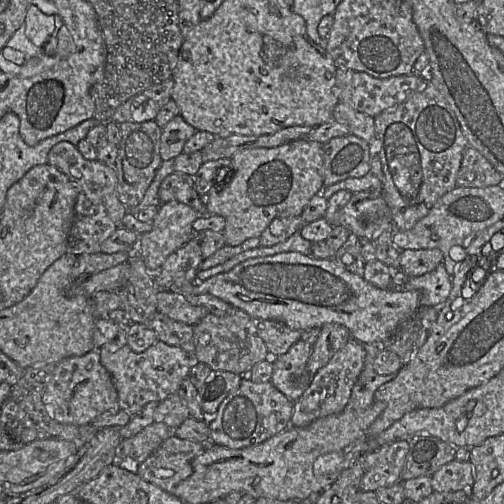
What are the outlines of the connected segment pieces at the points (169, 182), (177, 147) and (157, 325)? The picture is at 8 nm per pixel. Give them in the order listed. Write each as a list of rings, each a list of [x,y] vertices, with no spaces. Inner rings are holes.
[[[174,171],[160,184],[158,196],[161,204],[177,201],[190,206],[199,215],[207,215],[207,206],[195,190],[194,176]]]
[[[180,115],[172,118],[163,128],[160,139],[160,156],[163,161],[171,160],[183,152],[183,146],[197,130]]]
[[[156,312],[150,322],[150,327],[156,332],[158,340],[182,348],[193,358],[195,351],[193,326]]]

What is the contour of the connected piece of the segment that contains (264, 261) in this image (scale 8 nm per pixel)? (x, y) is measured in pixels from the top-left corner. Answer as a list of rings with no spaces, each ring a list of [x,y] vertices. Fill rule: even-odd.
[[[283,252],[246,260],[230,271],[196,281],[195,294],[210,294],[239,308],[255,319],[281,322],[293,330],[305,331],[333,323],[345,326],[353,339],[362,344],[387,343],[397,329],[421,308],[419,291],[401,288],[378,288],[364,277],[339,266],[335,259],[319,259],[300,252]]]

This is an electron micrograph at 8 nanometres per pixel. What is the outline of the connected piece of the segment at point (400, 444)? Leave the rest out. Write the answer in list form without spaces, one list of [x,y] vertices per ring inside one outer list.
[[[401,439],[364,454],[364,475],[361,491],[377,491],[401,480],[407,455],[408,439]]]

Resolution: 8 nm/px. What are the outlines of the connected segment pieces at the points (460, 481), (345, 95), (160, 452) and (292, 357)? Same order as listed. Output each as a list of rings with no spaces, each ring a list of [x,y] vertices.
[[[453,460],[440,467],[431,480],[435,492],[470,489],[474,483],[474,467],[470,461]]]
[[[337,68],[336,83],[337,96],[340,101],[348,104],[355,110],[376,117],[383,111],[403,103],[410,96],[421,92],[426,88],[427,79],[425,76],[413,72],[409,75],[393,76],[386,79],[374,78],[373,76],[360,71],[346,68]]]
[[[172,433],[145,461],[136,466],[136,473],[143,480],[172,494],[172,490],[192,474],[192,460],[202,454],[207,445],[181,439]]]
[[[300,339],[285,354],[272,358],[271,383],[292,402],[296,402],[311,384],[313,375],[307,370],[307,362],[312,348]]]

